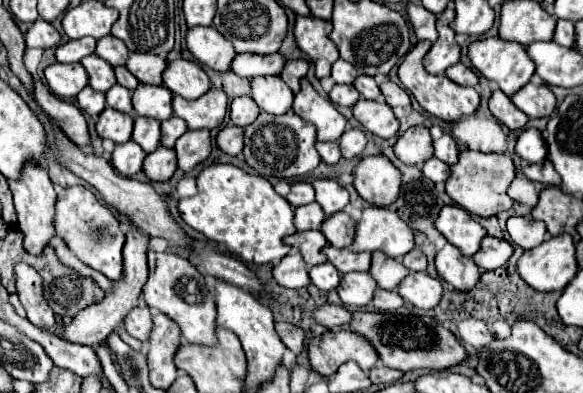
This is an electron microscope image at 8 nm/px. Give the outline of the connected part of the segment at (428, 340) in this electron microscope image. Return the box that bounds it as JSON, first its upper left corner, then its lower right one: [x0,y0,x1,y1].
[350,312,466,372]

